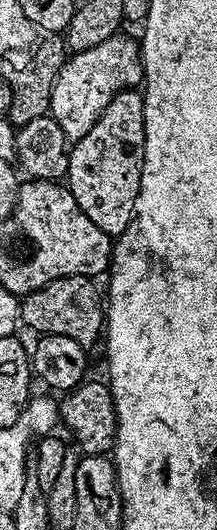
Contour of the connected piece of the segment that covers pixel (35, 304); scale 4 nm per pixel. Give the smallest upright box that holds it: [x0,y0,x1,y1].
[20,277,106,347]

